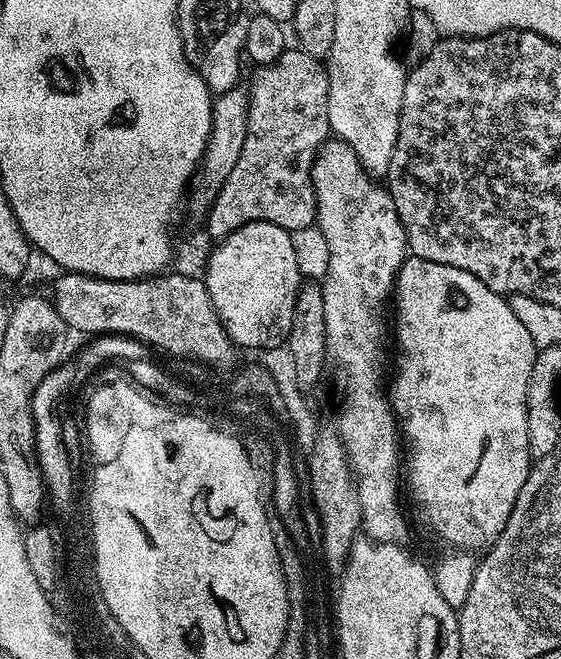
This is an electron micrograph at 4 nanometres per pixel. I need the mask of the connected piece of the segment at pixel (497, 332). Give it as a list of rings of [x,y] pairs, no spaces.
[[[409,255],[400,272],[396,276],[394,304],[396,300],[396,348],[400,353],[396,356],[396,377],[390,380],[390,403],[396,413],[399,431],[402,433],[402,476],[406,481],[406,492],[412,495],[414,503],[420,507],[428,528],[448,548],[457,548],[460,552],[448,552],[437,564],[434,564],[436,589],[446,598],[450,607],[459,610],[466,602],[466,594],[470,594],[470,586],[474,582],[477,557],[468,552],[479,553],[487,549],[502,534],[510,514],[514,510],[514,502],[526,482],[534,457],[528,449],[526,432],[526,390],[530,382],[530,370],[536,361],[537,346],[526,331],[526,326],[518,322],[514,310],[510,310],[507,299],[500,296],[490,286],[486,286],[474,274],[466,270],[458,270],[458,266],[446,266],[442,262],[430,262],[426,258]]]

